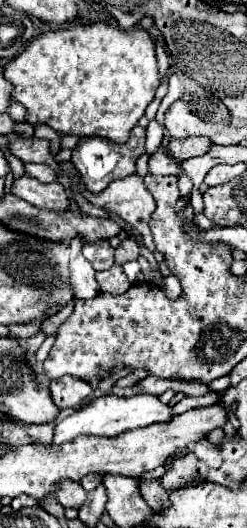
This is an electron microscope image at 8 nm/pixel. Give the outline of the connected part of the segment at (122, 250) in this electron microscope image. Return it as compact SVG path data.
M125 239L119 243L119 247L115 249L115 263L117 265L123 265L131 259L137 259L139 257L139 245L133 241L133 239Z

